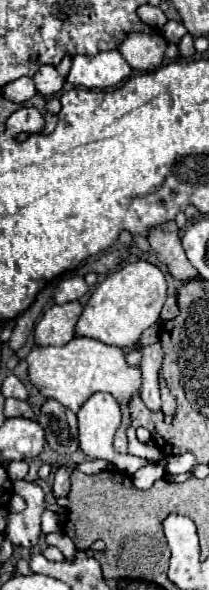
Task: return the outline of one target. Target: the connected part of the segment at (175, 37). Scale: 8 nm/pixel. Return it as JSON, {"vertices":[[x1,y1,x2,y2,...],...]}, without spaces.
{"vertices":[[168,21,164,27,162,27,162,35,168,43,178,43,184,35,186,35,186,27,178,21]]}

